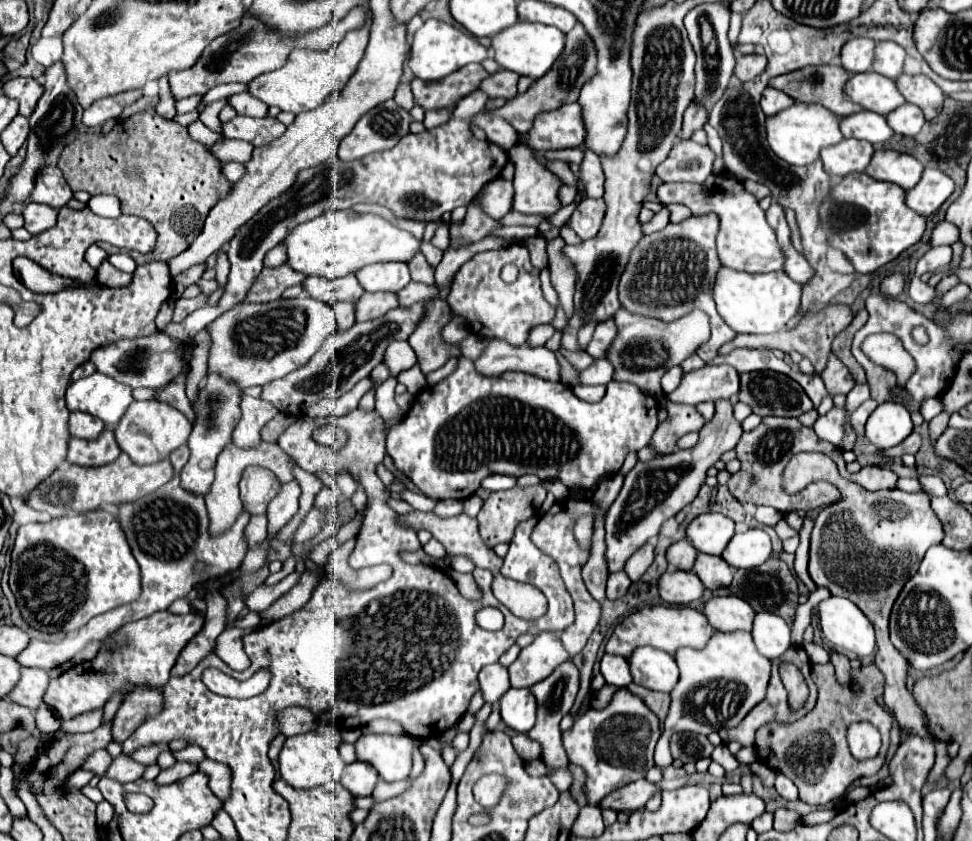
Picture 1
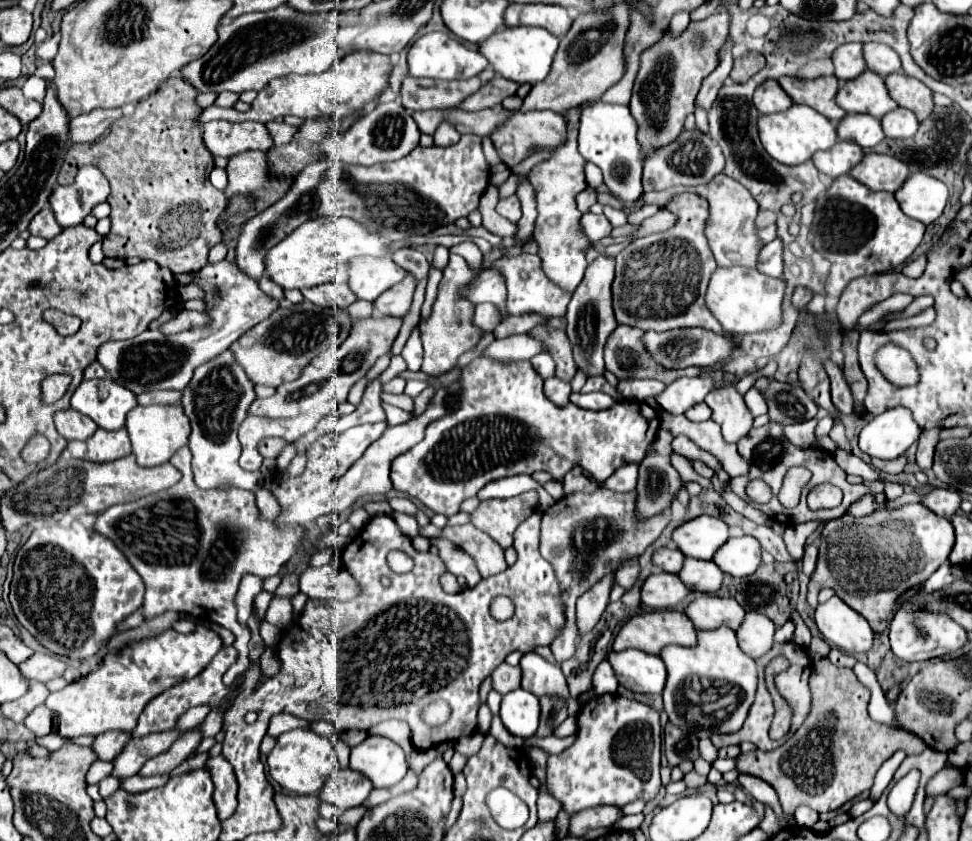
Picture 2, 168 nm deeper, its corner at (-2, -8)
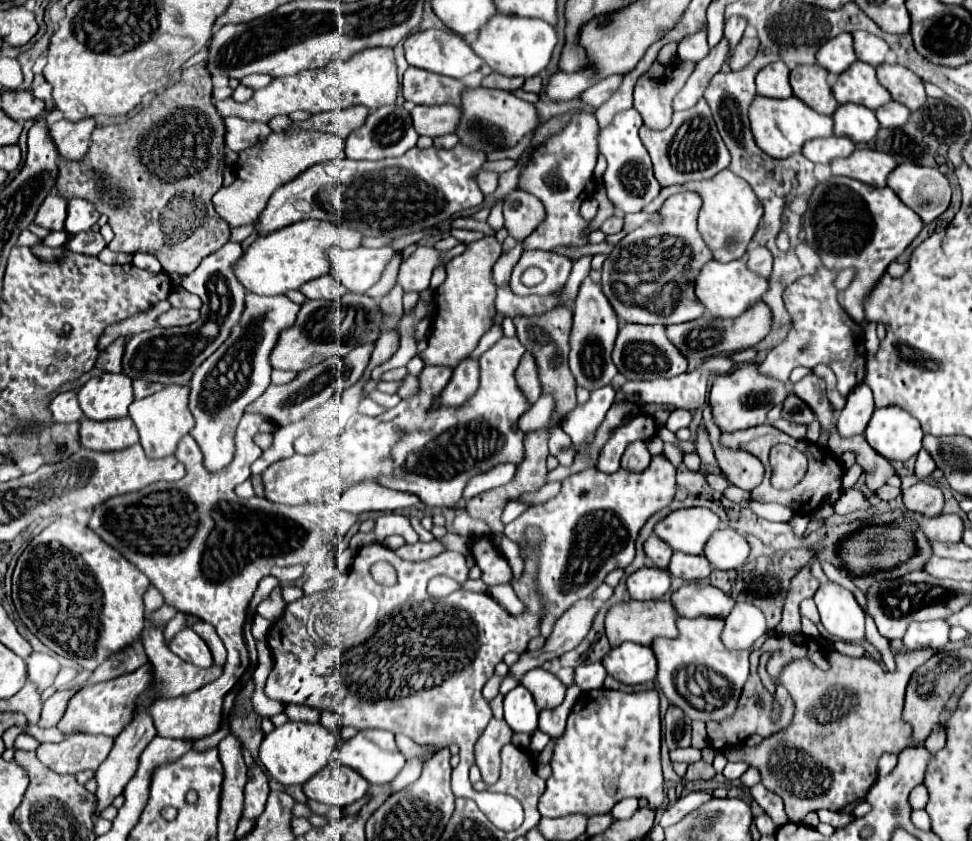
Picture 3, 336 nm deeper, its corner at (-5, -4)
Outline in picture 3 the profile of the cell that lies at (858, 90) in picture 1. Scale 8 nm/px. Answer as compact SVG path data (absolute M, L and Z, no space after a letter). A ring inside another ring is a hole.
M854 61L838 75L832 85L832 93L838 103L858 103L868 109L878 109L892 99L888 89L878 83L876 69L872 65L864 65L862 61Z

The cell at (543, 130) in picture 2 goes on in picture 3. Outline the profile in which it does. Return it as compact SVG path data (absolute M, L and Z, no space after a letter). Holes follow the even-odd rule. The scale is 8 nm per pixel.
M468 87L462 91L460 121L456 125L456 137L464 147L492 153L514 147L526 133L530 133L538 123L538 115L532 103L526 103L514 97L510 91L486 89L486 87Z

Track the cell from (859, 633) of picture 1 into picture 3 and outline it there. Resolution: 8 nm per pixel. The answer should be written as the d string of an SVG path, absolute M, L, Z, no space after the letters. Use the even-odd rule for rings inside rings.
M828 581L818 587L814 603L820 611L824 629L842 641L864 639L864 611L854 595L842 585Z

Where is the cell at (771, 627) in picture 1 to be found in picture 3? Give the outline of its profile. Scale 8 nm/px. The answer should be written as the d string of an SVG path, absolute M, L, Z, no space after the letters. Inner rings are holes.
M736 603L724 619L722 643L728 649L748 649L766 633L764 613L750 603Z

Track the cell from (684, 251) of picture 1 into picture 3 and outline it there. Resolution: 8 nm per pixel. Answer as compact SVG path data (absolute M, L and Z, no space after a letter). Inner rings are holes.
M686 191L686 193L672 195L662 209L662 215L666 215L664 223L658 223L658 225L646 223L638 229L632 229L608 253L602 267L602 291L622 321L644 323L644 325L654 325L654 323L674 325L674 323L694 321L704 315L704 305L694 295L694 281L702 265L710 261L712 257L710 257L710 251L706 249L702 235L696 229L696 217L698 217L700 205L702 205L702 199L696 193Z

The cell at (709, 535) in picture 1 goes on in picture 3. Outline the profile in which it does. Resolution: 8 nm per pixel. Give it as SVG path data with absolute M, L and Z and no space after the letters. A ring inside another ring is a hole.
M694 507L672 511L654 527L654 533L674 551L700 555L710 533L718 527L720 519L710 509Z

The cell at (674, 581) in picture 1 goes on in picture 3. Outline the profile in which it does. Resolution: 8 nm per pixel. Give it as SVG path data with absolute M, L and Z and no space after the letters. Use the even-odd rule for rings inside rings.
M642 567L626 579L626 589L632 599L660 599L670 589L670 575L656 567Z

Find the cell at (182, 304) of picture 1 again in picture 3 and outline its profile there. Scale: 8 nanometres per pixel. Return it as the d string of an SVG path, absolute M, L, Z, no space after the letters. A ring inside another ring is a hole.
M170 309L168 313L158 317L160 327L178 327L178 325L190 325L200 317L200 311L194 309Z

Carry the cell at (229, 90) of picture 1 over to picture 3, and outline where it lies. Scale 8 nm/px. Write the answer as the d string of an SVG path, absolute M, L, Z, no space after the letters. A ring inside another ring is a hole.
M254 73L252 75L244 77L240 83L247 87L254 87L254 89L260 89L264 85L268 85L272 81L272 75L266 75L266 73Z

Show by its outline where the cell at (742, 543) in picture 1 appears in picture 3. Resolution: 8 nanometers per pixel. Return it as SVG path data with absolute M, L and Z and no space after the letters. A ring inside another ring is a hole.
M716 529L710 535L704 547L704 557L710 561L714 569L736 569L740 567L750 553L750 547L744 537L740 537L734 529Z

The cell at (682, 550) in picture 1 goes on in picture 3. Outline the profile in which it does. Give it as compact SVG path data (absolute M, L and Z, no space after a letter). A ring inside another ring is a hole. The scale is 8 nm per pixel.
M650 535L646 541L644 541L644 553L646 557L650 557L650 561L658 567L658 569L666 569L670 557L672 557L672 549L660 541L656 535Z

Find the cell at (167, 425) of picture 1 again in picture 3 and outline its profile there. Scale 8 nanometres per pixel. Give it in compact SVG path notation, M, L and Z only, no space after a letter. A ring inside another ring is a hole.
M166 385L162 391L146 399L136 399L130 405L130 417L134 419L140 431L140 445L144 447L148 457L156 459L156 457L174 455L178 441L184 435L188 435L190 429L194 427L194 417L188 407L188 395L190 395L190 389L184 385Z

